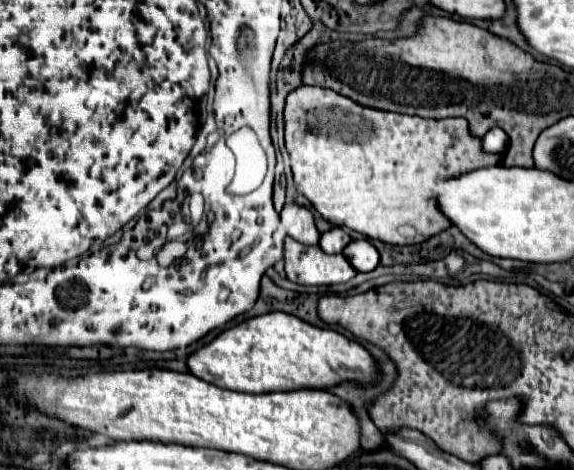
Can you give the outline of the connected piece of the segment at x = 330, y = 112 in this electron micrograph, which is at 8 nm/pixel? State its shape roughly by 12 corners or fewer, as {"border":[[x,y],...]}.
{"border":[[290,92],[298,190],[386,244],[448,230],[434,182],[498,166],[464,118]]}

